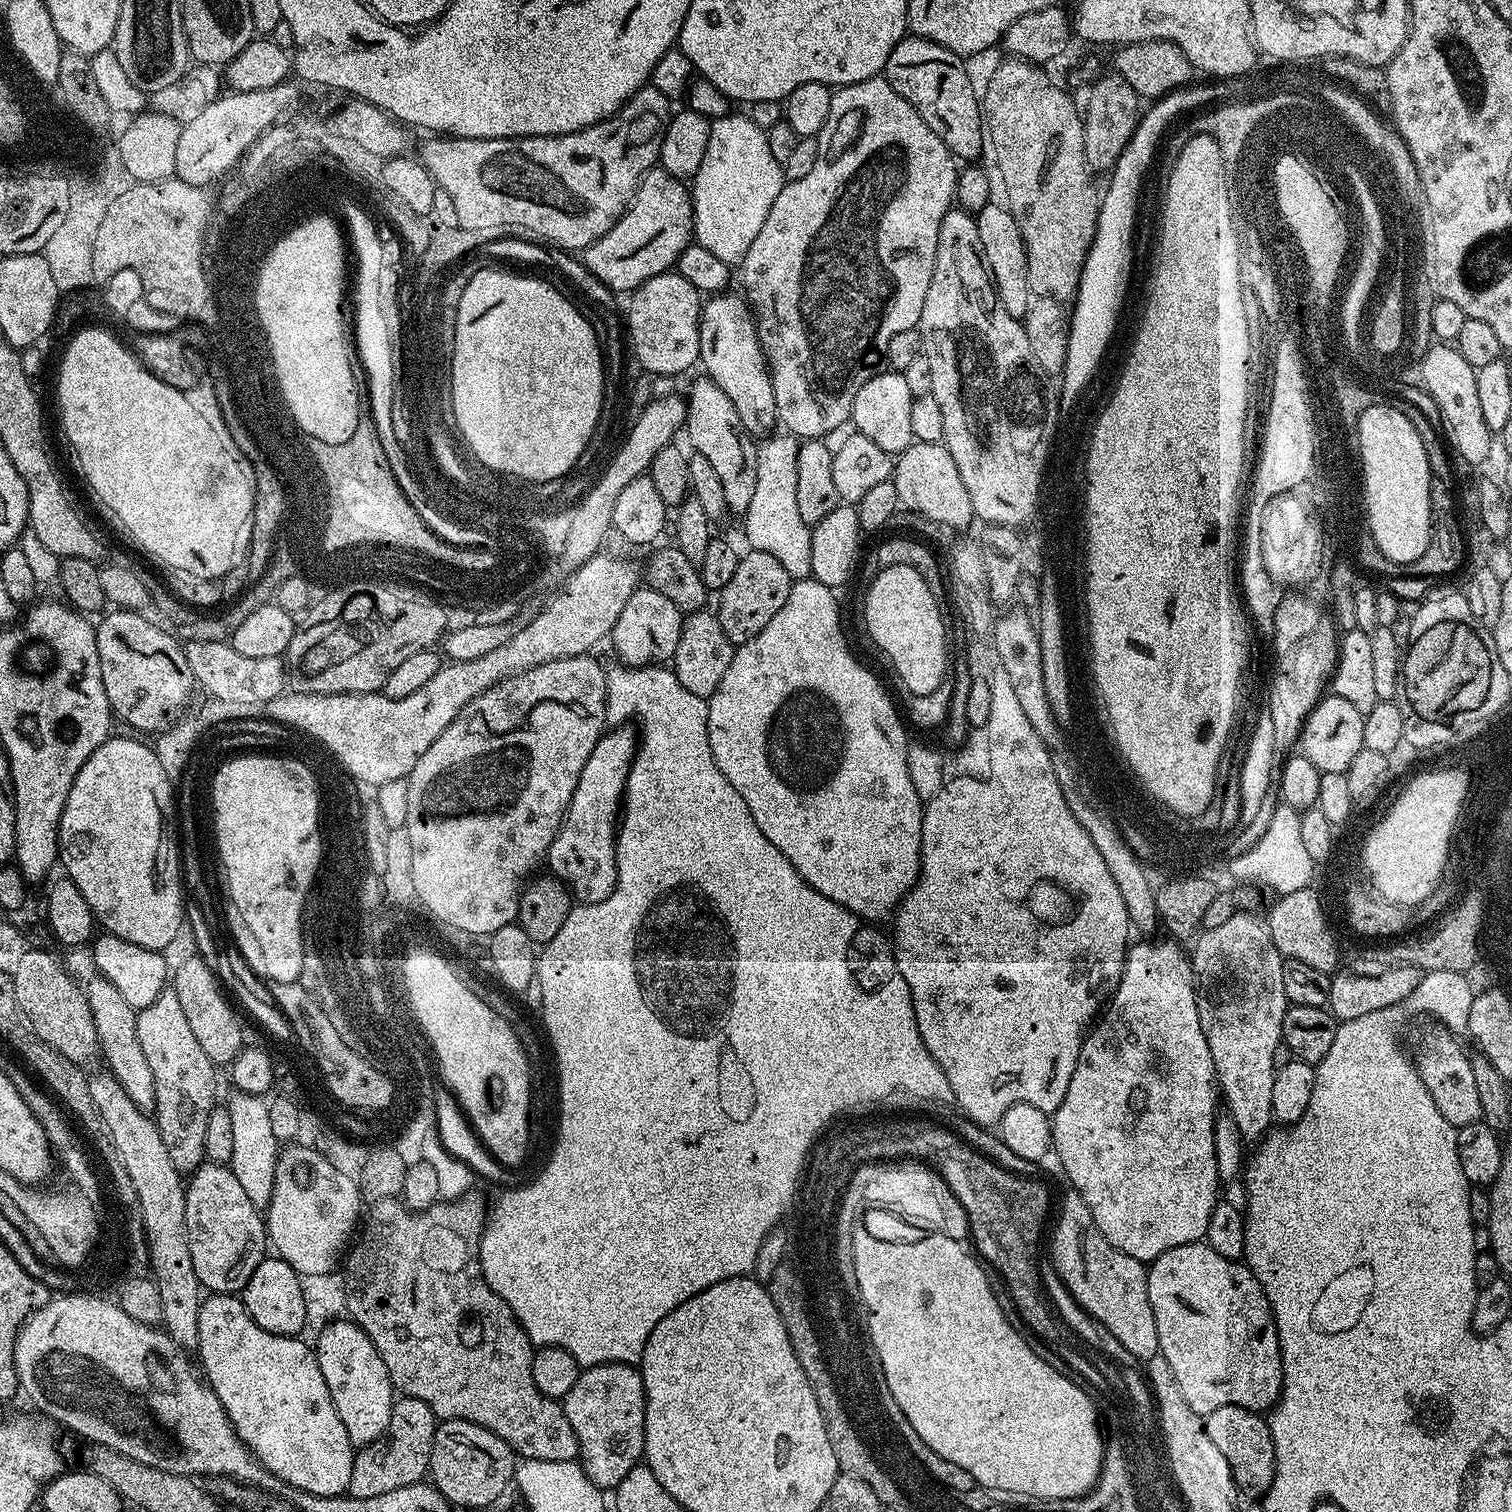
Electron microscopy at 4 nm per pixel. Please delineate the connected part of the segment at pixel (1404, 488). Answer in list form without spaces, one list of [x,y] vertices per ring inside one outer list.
[[[1392,402],[1372,404],[1364,410],[1358,434],[1366,469],[1366,510],[1372,511],[1370,534],[1374,534],[1378,549],[1383,549],[1391,562],[1412,560],[1412,556],[1424,552],[1430,534],[1428,508],[1433,474],[1422,438]]]

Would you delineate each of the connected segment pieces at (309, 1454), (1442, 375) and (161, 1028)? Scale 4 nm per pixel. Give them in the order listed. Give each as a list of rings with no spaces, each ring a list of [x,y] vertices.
[[[208,1294],[203,1297],[200,1313],[198,1314],[198,1338],[200,1347],[198,1349],[199,1367],[206,1377],[208,1384],[218,1394],[238,1438],[250,1449],[256,1459],[278,1477],[279,1480],[291,1486],[301,1488],[315,1496],[342,1496],[348,1491],[350,1482],[350,1470],[352,1469],[352,1457],[354,1449],[350,1438],[346,1434],[346,1426],[342,1426],[342,1418],[338,1418],[338,1410],[334,1410],[334,1402],[330,1398],[330,1390],[326,1390],[326,1378],[322,1378],[322,1370],[318,1370],[318,1358],[311,1347],[303,1344],[303,1339],[294,1336],[275,1336],[272,1332],[262,1330],[258,1322],[246,1310],[243,1299],[236,1294]]]
[[[1432,346],[1420,362],[1422,388],[1424,392],[1428,391],[1428,396],[1436,407],[1438,428],[1447,447],[1453,453],[1456,451],[1468,464],[1486,463],[1492,448],[1494,452],[1494,433],[1490,426],[1486,426],[1486,418],[1482,415],[1476,388],[1476,369],[1470,366],[1470,362],[1466,362],[1466,358],[1462,358],[1462,354],[1458,354],[1454,346]]]
[[[166,990],[153,1004],[139,1009],[136,1021],[138,1042],[142,1042],[146,1062],[150,1062],[150,1070],[154,1074],[154,1121],[157,1130],[169,1151],[170,1162],[181,1174],[191,1174],[206,1160],[206,1122],[210,1119],[210,1110],[218,1104],[217,1069],[212,1060],[206,1058],[202,1046],[198,1046],[198,1038],[194,1038],[175,992]]]

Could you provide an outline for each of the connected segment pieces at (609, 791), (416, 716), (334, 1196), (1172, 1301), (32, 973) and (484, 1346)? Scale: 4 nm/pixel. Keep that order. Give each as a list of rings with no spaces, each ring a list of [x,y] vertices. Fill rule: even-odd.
[[[632,726],[613,728],[616,728],[613,732],[612,729],[605,731],[590,758],[586,758],[568,813],[546,857],[547,867],[552,867],[549,868],[551,875],[566,885],[580,904],[597,904],[610,898],[616,885],[616,830],[622,812],[624,784],[636,761],[638,732]]]
[[[597,554],[591,556],[588,561],[575,569],[576,573],[564,584],[564,589],[525,626],[524,629],[516,630],[504,646],[499,646],[490,654],[484,654],[480,658],[469,661],[458,661],[445,663],[422,686],[422,690],[414,690],[414,694],[406,694],[406,698],[390,698],[380,692],[355,692],[354,694],[314,694],[303,690],[285,691],[278,698],[274,698],[266,705],[266,716],[270,721],[275,721],[280,726],[289,724],[297,728],[300,734],[315,732],[320,739],[326,740],[328,744],[339,752],[342,762],[352,775],[352,780],[361,785],[372,784],[379,786],[403,780],[414,770],[414,762],[430,750],[430,742],[450,726],[463,708],[478,694],[482,694],[488,688],[494,687],[500,680],[507,676],[516,676],[519,672],[525,672],[527,668],[542,666],[551,660],[558,658],[570,658],[571,656],[582,656],[593,651],[592,647],[600,639],[607,637],[612,631],[614,622],[618,622],[618,614],[622,614],[622,606],[634,594],[642,580],[642,572],[635,568],[628,560],[619,560],[616,556],[604,556]]]
[[[292,1142],[281,1147],[275,1166],[274,1190],[271,1202],[265,1211],[265,1223],[268,1230],[269,1243],[281,1259],[301,1277],[318,1276],[333,1273],[336,1262],[345,1255],[355,1226],[359,1225],[360,1204],[362,1197],[360,1187],[346,1174],[338,1171],[325,1153],[316,1148],[307,1148],[301,1142]]]
[[[1197,1242],[1186,1246],[1174,1246],[1174,1250],[1166,1250],[1166,1254],[1151,1261],[1148,1268],[1148,1289],[1150,1290],[1150,1310],[1154,1310],[1154,1322],[1158,1326],[1158,1346],[1160,1355],[1170,1362],[1170,1370],[1174,1370],[1174,1378],[1178,1382],[1178,1390],[1182,1390],[1182,1398],[1186,1398],[1186,1406],[1194,1410],[1201,1418],[1210,1415],[1214,1410],[1222,1406],[1244,1407],[1248,1411],[1264,1414],[1280,1399],[1282,1390],[1282,1354],[1280,1353],[1280,1331],[1270,1310],[1270,1302],[1258,1282],[1254,1278],[1252,1269],[1243,1262],[1227,1260],[1221,1254],[1216,1254],[1208,1243]]]
[[[31,947],[24,953],[12,975],[17,1006],[40,1040],[56,1052],[81,1066],[99,1055],[97,1027],[94,1026],[87,993],[68,976],[46,950]]]
[[[393,1198],[391,1200],[378,1200],[371,1205],[372,1213],[367,1216],[363,1221],[362,1230],[364,1233],[360,1236],[360,1241],[351,1245],[350,1251],[347,1253],[346,1262],[348,1260],[348,1272],[343,1273],[343,1280],[345,1286],[345,1294],[347,1296],[347,1315],[351,1319],[355,1320],[356,1325],[368,1335],[370,1342],[374,1342],[374,1346],[378,1350],[378,1354],[382,1358],[382,1362],[386,1362],[386,1370],[390,1374],[392,1379],[392,1387],[397,1393],[409,1396],[410,1398],[418,1398],[422,1402],[426,1402],[426,1406],[430,1406],[430,1410],[437,1418],[441,1421],[445,1420],[469,1420],[474,1422],[478,1426],[482,1426],[486,1430],[490,1430],[494,1434],[498,1434],[498,1438],[502,1438],[502,1442],[506,1442],[512,1447],[513,1452],[516,1453],[517,1457],[530,1460],[530,1459],[545,1459],[548,1462],[566,1462],[567,1460],[575,1461],[580,1454],[580,1447],[578,1446],[578,1438],[574,1434],[574,1428],[570,1426],[570,1422],[566,1418],[564,1413],[564,1405],[559,1400],[551,1400],[548,1396],[542,1394],[542,1390],[538,1390],[538,1386],[534,1386],[534,1374],[532,1373],[532,1358],[534,1355],[534,1345],[528,1341],[528,1335],[524,1332],[524,1328],[516,1321],[516,1315],[510,1310],[510,1306],[506,1306],[506,1302],[502,1298],[498,1298],[498,1294],[494,1294],[494,1290],[490,1290],[490,1286],[484,1280],[484,1273],[480,1267],[480,1237],[484,1230],[486,1223],[486,1204],[480,1200],[468,1200],[465,1199],[463,1202],[437,1202],[431,1204],[429,1208],[423,1208],[421,1212],[413,1212],[411,1208],[408,1208],[399,1199]]]

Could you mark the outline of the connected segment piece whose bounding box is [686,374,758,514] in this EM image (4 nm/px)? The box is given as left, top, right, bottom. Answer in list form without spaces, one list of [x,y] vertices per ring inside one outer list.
[[[700,374],[693,382],[692,389],[686,395],[686,403],[686,433],[693,444],[691,447],[702,454],[710,466],[714,466],[714,471],[722,481],[722,494],[726,494],[729,509],[733,513],[743,514],[754,498],[754,485],[758,483],[757,441],[742,426],[742,418],[738,418],[734,402],[726,398],[724,391],[707,374]]]

